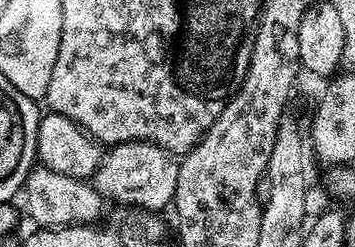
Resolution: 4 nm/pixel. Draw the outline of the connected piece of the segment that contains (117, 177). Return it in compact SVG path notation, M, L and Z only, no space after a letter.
M135 140L111 145L100 159L98 170L90 177L90 183L105 201L112 203L113 200L113 205L159 213L160 208L167 204L169 207L176 199L179 169L180 165L173 153L157 144Z

